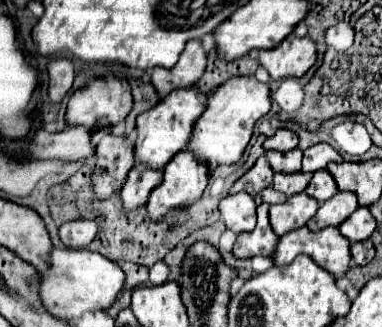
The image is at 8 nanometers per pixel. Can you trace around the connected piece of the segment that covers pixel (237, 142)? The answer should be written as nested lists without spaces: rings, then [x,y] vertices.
[[[235,75],[207,95],[205,111],[195,121],[187,149],[199,161],[207,163],[209,167],[223,165],[223,163],[237,163],[241,159],[249,139],[251,139],[251,133],[253,133],[257,119],[267,115],[269,109],[271,109],[269,85],[259,83],[255,77]]]

